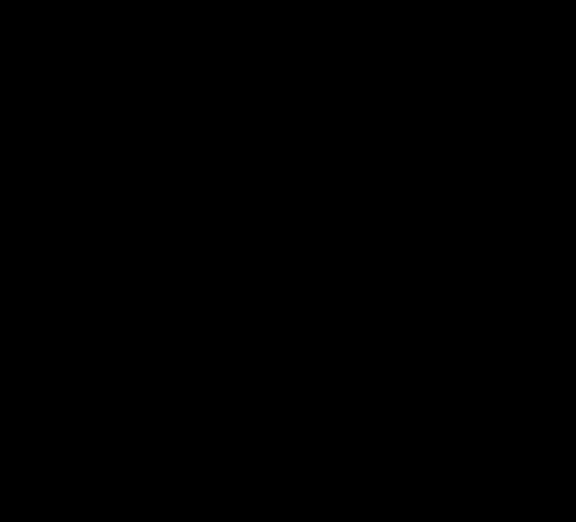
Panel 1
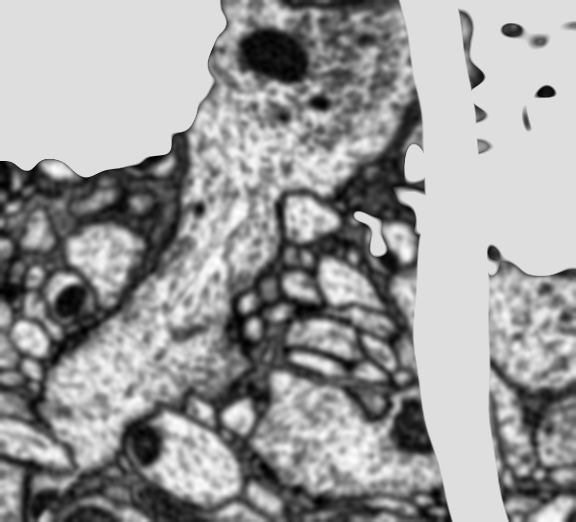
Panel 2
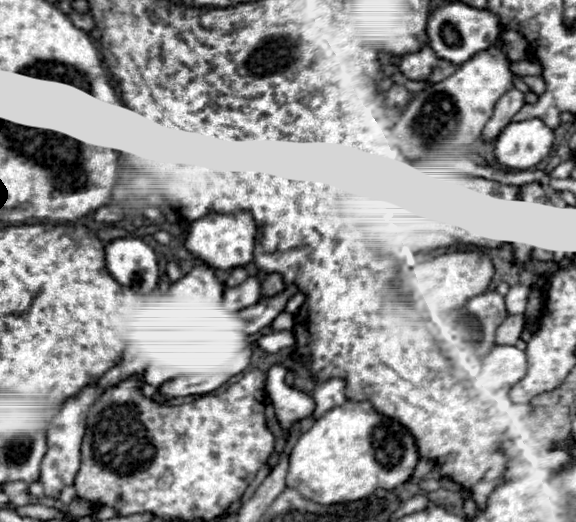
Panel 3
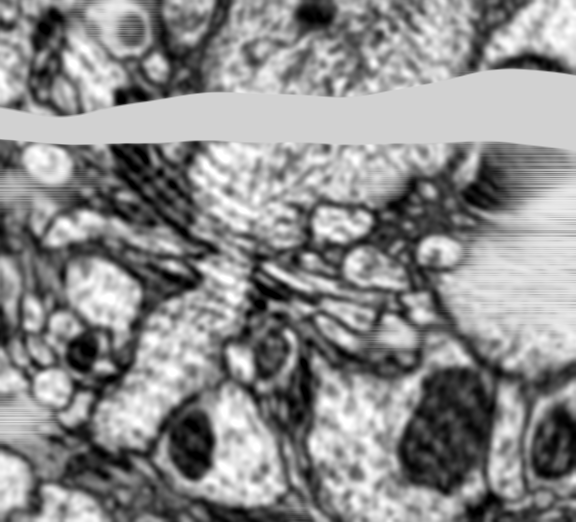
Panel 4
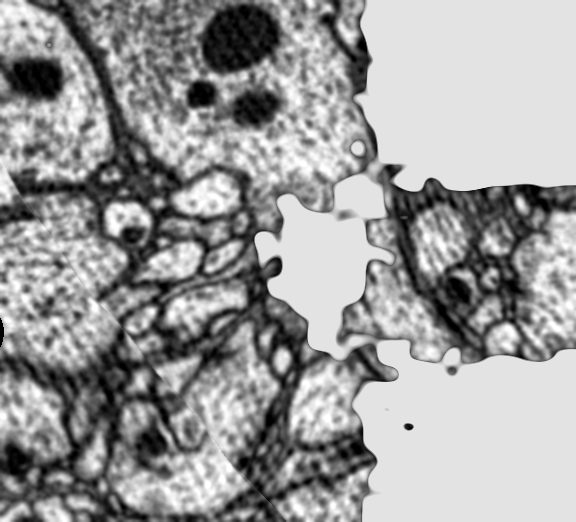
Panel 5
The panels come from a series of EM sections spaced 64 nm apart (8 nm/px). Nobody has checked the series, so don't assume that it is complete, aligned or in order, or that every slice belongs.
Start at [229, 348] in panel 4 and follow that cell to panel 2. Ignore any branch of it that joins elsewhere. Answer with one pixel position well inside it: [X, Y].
[201, 411]

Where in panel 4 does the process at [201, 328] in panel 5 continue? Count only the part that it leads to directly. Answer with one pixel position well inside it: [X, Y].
[360, 318]

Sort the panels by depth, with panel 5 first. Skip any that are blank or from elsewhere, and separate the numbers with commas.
5, 2, 3, 4

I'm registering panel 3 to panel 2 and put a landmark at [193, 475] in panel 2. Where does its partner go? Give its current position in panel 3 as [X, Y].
[339, 470]

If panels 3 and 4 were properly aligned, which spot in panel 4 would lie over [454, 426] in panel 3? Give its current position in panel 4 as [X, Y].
[121, 430]

